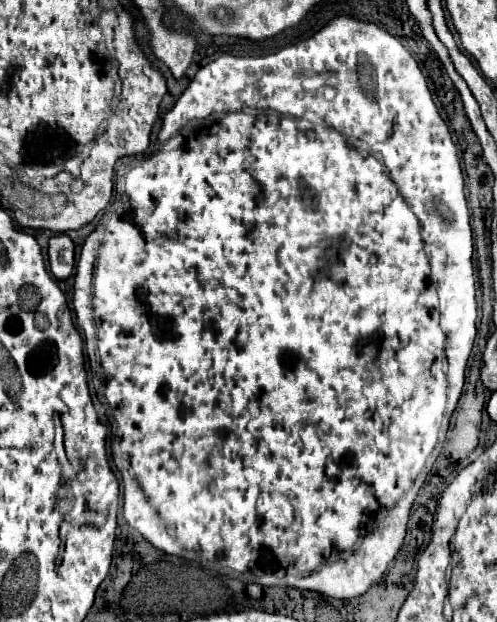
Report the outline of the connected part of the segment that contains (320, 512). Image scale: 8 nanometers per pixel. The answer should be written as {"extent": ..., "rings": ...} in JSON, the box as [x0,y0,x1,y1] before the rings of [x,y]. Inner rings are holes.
{"extent":[74,16,476,600],"rings":[[[336,16],[326,26],[322,26],[316,34],[306,39],[296,40],[277,50],[274,54],[260,56],[260,58],[222,54],[214,62],[210,62],[204,68],[200,68],[196,72],[194,80],[190,82],[190,86],[176,100],[174,108],[170,112],[166,112],[164,122],[162,122],[162,130],[158,134],[158,140],[160,140],[160,150],[156,154],[152,154],[152,156],[129,156],[121,160],[126,166],[124,196],[122,196],[122,200],[118,204],[110,206],[110,210],[108,210],[108,216],[110,218],[106,222],[106,232],[104,232],[102,246],[100,246],[102,226],[86,238],[86,242],[82,246],[82,252],[80,252],[80,258],[78,258],[76,264],[76,278],[74,278],[74,312],[76,312],[76,325],[80,332],[84,332],[85,351],[93,376],[90,388],[95,390],[95,398],[106,398],[113,410],[114,425],[111,429],[111,440],[114,440],[112,445],[116,445],[116,447],[112,446],[112,458],[116,468],[122,475],[124,486],[124,518],[126,518],[126,522],[134,530],[138,530],[158,550],[162,550],[162,552],[166,552],[168,555],[182,556],[188,562],[199,563],[215,575],[237,578],[242,580],[242,582],[256,582],[256,584],[260,584],[262,587],[278,586],[300,588],[300,590],[314,590],[314,592],[320,592],[324,596],[340,598],[340,600],[358,598],[358,596],[366,594],[384,576],[384,572],[388,570],[388,564],[396,558],[398,550],[404,544],[406,524],[408,524],[412,502],[416,499],[418,490],[422,488],[426,477],[430,475],[432,466],[442,450],[450,418],[454,410],[456,410],[456,404],[458,404],[460,396],[462,396],[464,378],[466,378],[464,372],[466,372],[468,358],[470,358],[470,352],[472,352],[472,346],[474,346],[474,336],[476,336],[476,328],[474,328],[474,322],[476,322],[476,298],[474,298],[474,266],[472,266],[472,230],[470,230],[468,208],[466,208],[464,190],[462,190],[464,184],[462,184],[460,160],[457,149],[452,144],[450,132],[448,132],[444,120],[440,118],[436,104],[432,102],[432,96],[430,96],[426,78],[420,72],[420,68],[418,68],[418,64],[416,64],[416,60],[412,54],[392,34],[388,34],[384,28],[376,26],[374,22],[354,20],[350,16]],[[342,134],[354,136],[358,140],[368,142],[368,146],[370,146],[370,150],[374,154],[371,155],[365,150],[360,150],[360,148],[352,146]],[[378,510],[380,510],[380,532],[374,530],[376,528],[374,522],[376,522]]]}

